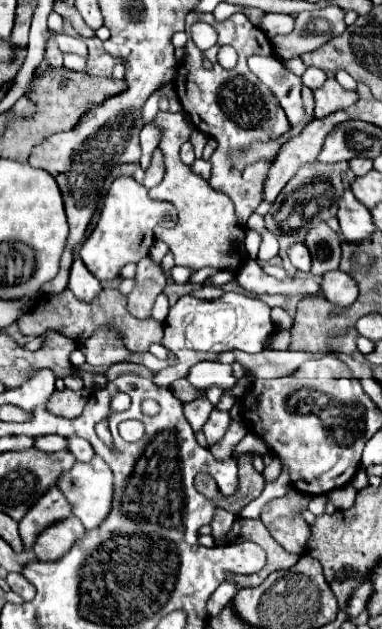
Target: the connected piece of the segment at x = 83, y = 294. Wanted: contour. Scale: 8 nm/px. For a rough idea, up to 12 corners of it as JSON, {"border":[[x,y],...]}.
{"border":[[75,253],[69,289],[81,301],[91,301],[103,289]]}

